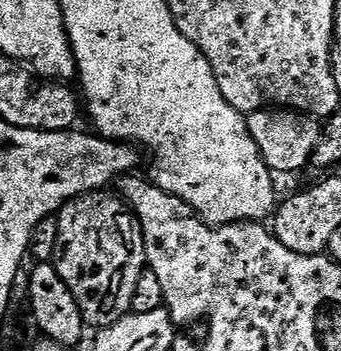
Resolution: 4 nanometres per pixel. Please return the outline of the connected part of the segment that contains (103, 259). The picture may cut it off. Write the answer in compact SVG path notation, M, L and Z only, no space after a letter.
M108 192L81 194L71 202L64 203L54 218L56 224L56 246L53 248L52 259L66 288L74 296L89 327L103 328L114 325L119 318L131 311L134 284L138 284L142 271L145 269L144 239L138 233L138 223L131 210L119 197L111 198Z

